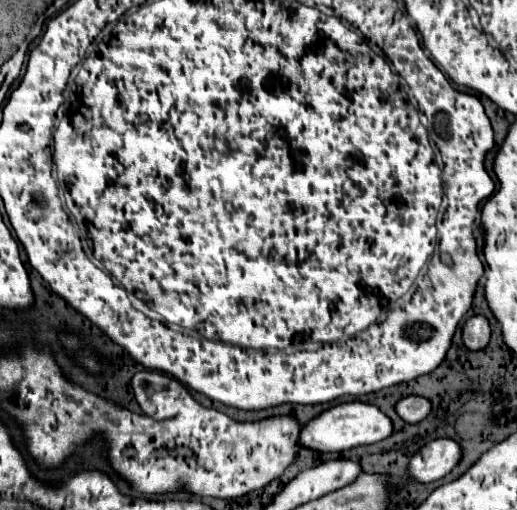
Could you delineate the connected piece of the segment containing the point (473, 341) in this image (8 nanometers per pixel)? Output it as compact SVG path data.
M474 315L464 323L462 339L468 349L474 349L474 351L484 349L490 341L490 335L492 335L492 327L484 315Z

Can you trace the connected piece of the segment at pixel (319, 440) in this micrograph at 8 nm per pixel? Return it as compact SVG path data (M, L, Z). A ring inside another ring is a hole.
M352 401L352 403L340 403L336 407L330 407L316 419L308 421L304 425L304 431L300 433L300 445L316 451L344 451L356 445L372 445L384 441L386 437L392 435L392 431L394 431L392 419L384 415L376 405Z

